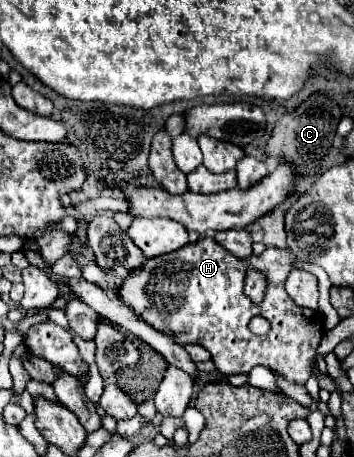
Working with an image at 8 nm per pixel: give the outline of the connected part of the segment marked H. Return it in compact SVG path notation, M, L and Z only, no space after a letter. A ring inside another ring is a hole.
M204 238L198 240L196 244L188 244L182 250L176 250L174 254L164 254L162 258L150 258L146 260L146 266L142 270L134 270L130 278L120 288L120 298L126 300L152 328L158 332L164 332L172 336L178 344L200 344L212 354L212 362L222 374L248 374L254 366L266 366L274 374L280 374L292 384L306 384L312 374L318 376L320 388L334 392L336 384L328 374L320 374L320 370L314 364L314 356L318 352L324 326L322 326L322 314L318 310L302 310L292 302L292 298L284 290L284 280L286 274L292 270L292 254L290 250L280 250L280 248L266 248L260 254L260 264L258 270L268 274L268 290L266 296L260 304L252 304L246 294L242 292L244 288L244 274L250 264L242 264L240 258L234 254L226 252L222 246L214 242L214 238ZM180 280L188 280L188 286L184 290L184 300L180 304ZM252 316L264 316L270 322L270 334L266 336L256 336L248 330L248 322Z

